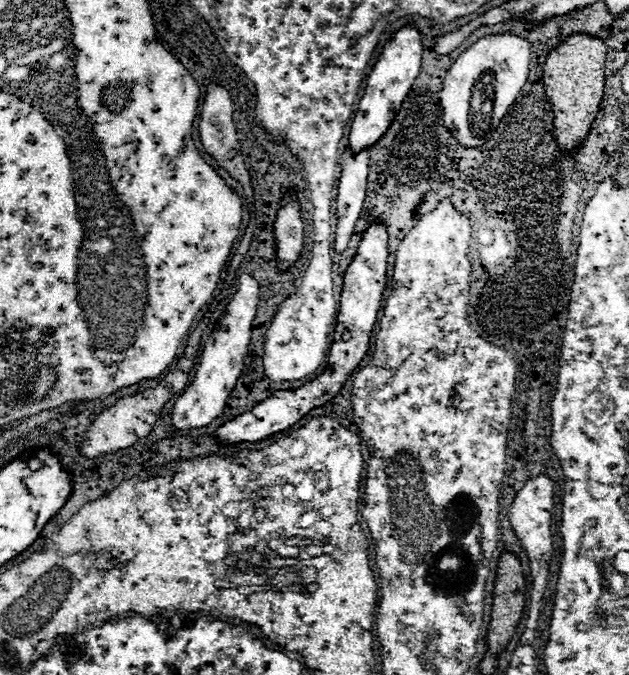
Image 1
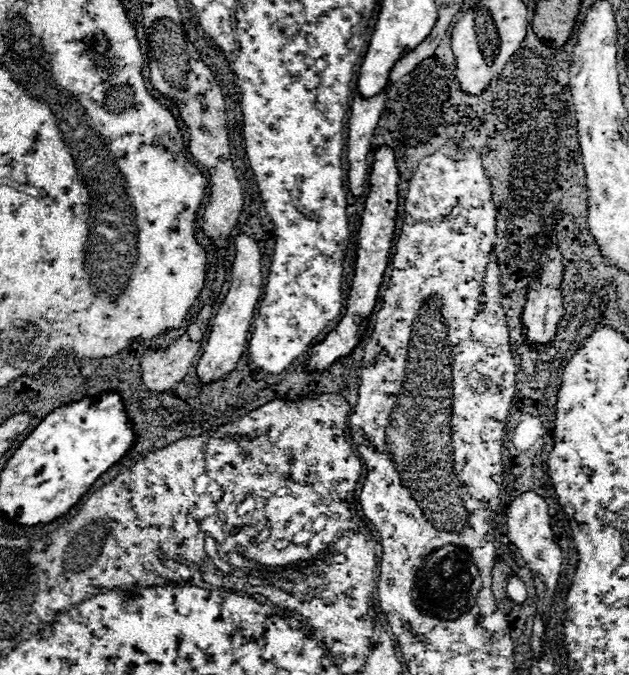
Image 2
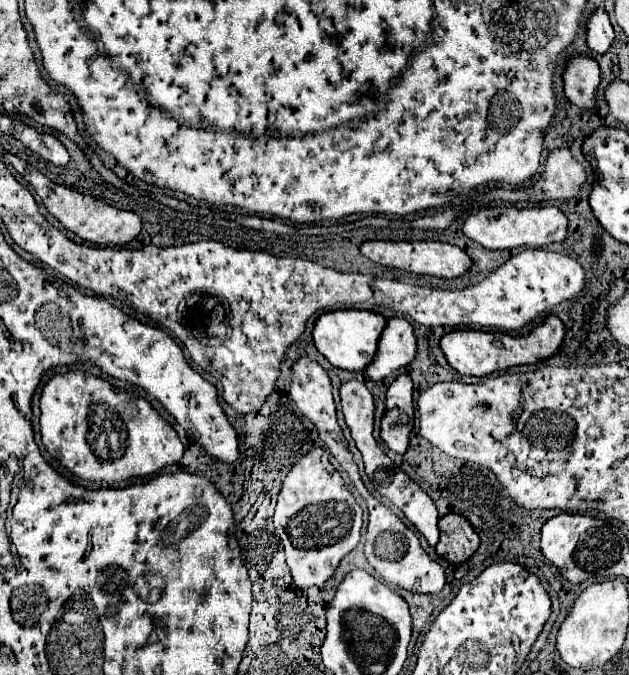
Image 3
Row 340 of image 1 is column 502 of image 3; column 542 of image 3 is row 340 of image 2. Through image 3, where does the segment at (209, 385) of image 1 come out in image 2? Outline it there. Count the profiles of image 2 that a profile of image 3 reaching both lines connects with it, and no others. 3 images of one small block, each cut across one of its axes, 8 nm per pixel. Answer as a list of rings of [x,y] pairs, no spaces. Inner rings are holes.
[[[238,234],[236,236],[236,256],[232,262],[232,272],[230,272],[230,290],[226,298],[222,300],[218,314],[212,320],[212,332],[206,340],[202,358],[196,366],[198,378],[202,382],[218,380],[236,368],[236,362],[244,352],[244,344],[250,332],[250,324],[252,324],[252,316],[254,316],[260,292],[262,292],[262,270],[260,270],[258,244],[254,238],[246,234]]]

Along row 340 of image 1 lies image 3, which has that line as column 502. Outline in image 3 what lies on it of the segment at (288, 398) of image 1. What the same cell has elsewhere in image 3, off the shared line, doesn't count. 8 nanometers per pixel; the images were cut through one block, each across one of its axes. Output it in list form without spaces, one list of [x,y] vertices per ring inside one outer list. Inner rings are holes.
[[[548,316],[542,324],[538,324],[530,334],[526,336],[510,336],[504,332],[482,332],[482,330],[452,330],[442,336],[440,348],[448,360],[448,364],[468,376],[486,376],[498,370],[506,370],[510,366],[522,366],[522,364],[534,364],[540,360],[550,358],[564,340],[564,324],[556,316]]]

